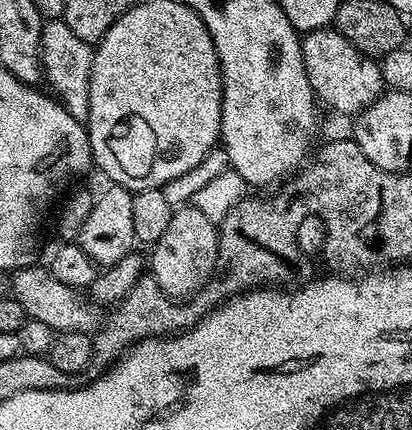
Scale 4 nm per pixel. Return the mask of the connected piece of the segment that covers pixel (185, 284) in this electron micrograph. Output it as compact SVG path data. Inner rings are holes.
M187 206L177 207L170 218L170 226L166 226L166 234L151 245L150 275L158 282L158 286L173 298L191 298L212 279L216 270L218 254L218 224L211 221L202 210Z

